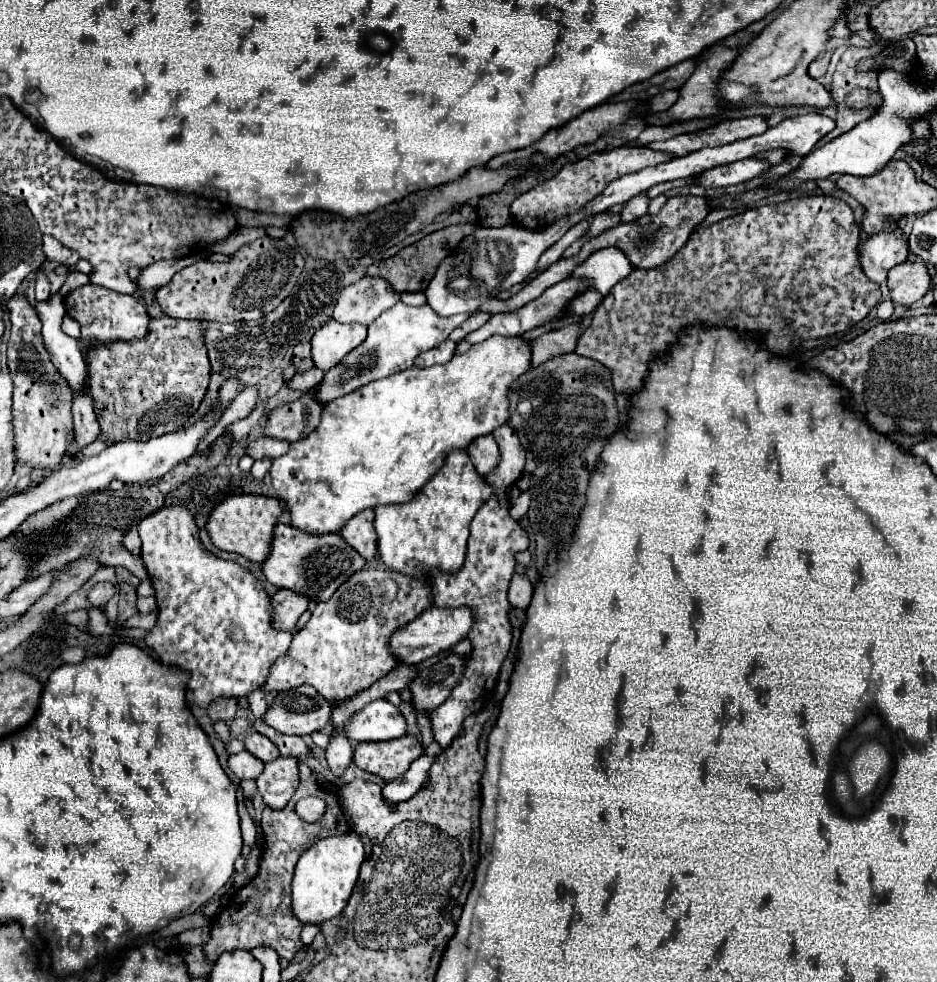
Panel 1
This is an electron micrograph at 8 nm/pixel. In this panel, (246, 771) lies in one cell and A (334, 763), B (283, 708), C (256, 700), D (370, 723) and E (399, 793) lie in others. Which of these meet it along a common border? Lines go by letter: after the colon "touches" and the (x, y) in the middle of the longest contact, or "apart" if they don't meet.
A: apart
B: apart
C: apart
D: apart
E: apart

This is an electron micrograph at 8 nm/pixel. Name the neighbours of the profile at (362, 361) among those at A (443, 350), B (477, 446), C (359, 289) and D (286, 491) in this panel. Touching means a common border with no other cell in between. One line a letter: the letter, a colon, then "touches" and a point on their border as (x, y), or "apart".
A: touches (428, 350)
B: apart
C: touches (383, 311)
D: touches (369, 382)

